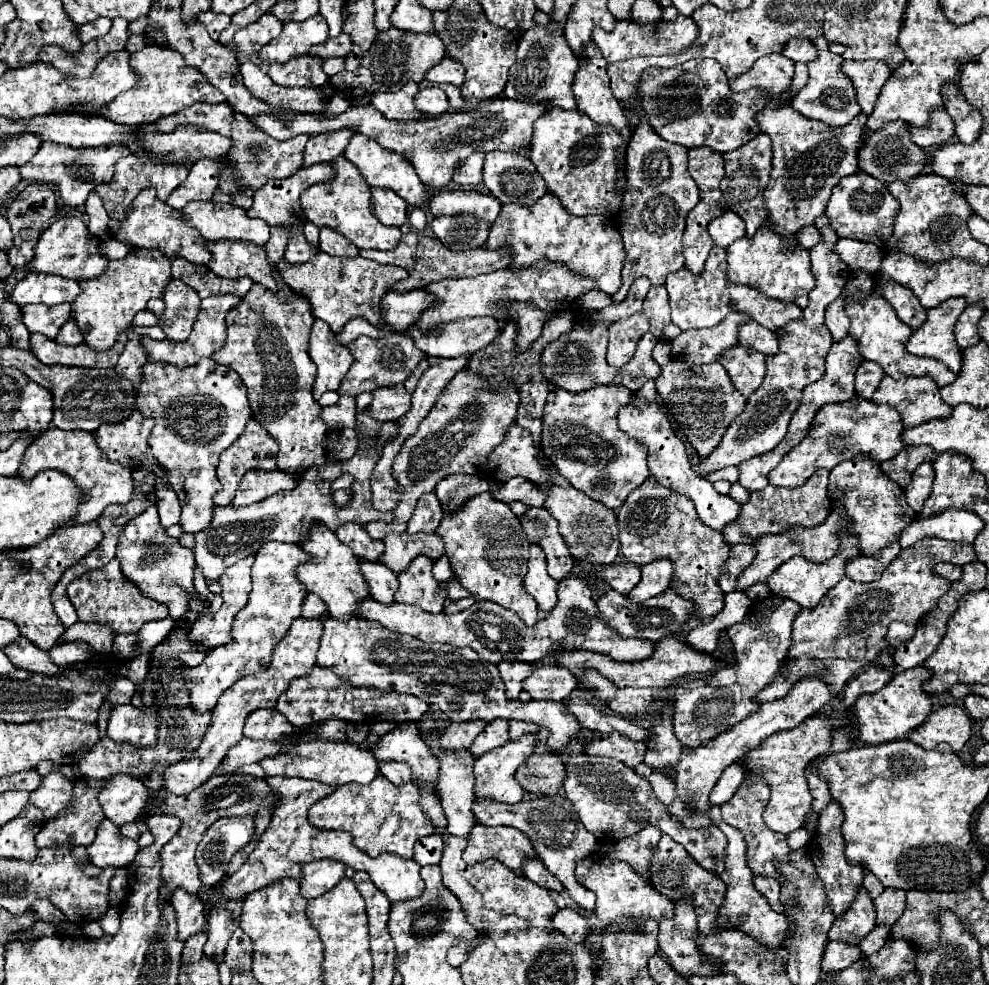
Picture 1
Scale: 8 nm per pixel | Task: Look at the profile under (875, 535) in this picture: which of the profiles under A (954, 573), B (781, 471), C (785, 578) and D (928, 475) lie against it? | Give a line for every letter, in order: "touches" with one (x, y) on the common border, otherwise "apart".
A: apart
B: touches (854, 458)
C: touches (856, 537)
D: touches (908, 502)

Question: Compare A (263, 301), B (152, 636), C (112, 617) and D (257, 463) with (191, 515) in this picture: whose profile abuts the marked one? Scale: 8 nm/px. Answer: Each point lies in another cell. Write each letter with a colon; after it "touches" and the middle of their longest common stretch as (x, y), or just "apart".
A: touches (239, 378)
B: apart
C: apart
D: touches (218, 461)

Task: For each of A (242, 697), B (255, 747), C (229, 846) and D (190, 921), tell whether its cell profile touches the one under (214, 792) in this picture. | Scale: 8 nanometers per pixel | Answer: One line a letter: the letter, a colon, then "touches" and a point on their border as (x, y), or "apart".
A: touches (192, 790)
B: touches (226, 773)
C: touches (202, 838)
D: touches (182, 889)

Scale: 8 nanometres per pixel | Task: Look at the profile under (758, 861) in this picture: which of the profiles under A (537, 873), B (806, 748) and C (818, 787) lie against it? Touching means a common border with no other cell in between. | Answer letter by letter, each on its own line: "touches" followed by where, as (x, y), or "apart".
A: apart
B: touches (767, 802)
C: apart

